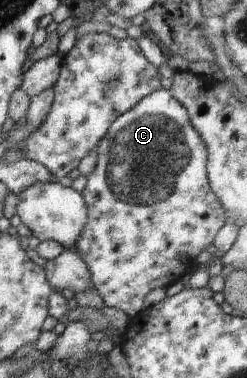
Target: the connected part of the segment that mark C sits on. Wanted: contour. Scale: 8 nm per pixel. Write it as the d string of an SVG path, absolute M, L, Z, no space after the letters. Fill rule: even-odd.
M163 88L156 90L149 96L142 98L134 107L127 112L119 115L115 122L111 123L109 130L97 145L97 163L95 169L87 175L85 188L80 192L85 199L88 208L88 217L86 225L83 227L82 233L79 235L75 244L75 250L88 266L92 283L96 291L103 298L103 302L107 306L122 310L129 317L134 317L140 313L145 307L143 300L145 296L154 288L167 288L175 282L179 282L185 274L192 274L198 268L197 256L207 250L214 242L220 228L227 222L228 218L220 205L219 199L211 190L206 162L208 159L208 150L205 141L199 136L199 133L193 128L188 117L186 108L172 95L171 90Z

